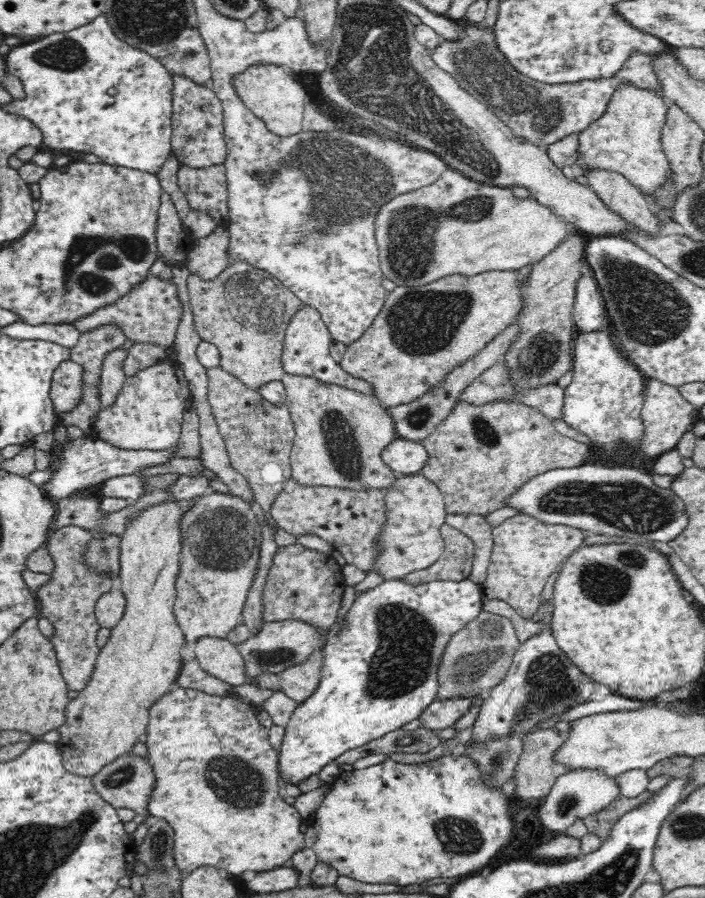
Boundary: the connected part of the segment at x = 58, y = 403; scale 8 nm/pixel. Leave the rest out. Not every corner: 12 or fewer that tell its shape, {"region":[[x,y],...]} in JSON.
{"region":[[62,360],[49,395],[55,416],[70,410],[82,390],[82,366]]}

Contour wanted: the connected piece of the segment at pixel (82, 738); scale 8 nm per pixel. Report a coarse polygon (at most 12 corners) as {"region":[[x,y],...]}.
{"region":[[130,520],[122,618],[65,706],[66,772],[91,777],[144,736],[174,686],[179,520]]}

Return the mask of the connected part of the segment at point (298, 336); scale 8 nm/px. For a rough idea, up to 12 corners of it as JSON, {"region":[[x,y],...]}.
{"region":[[318,311],[291,317],[284,372],[375,395],[329,351],[333,340]]}

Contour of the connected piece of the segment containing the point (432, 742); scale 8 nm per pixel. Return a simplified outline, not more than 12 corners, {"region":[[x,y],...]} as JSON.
{"region":[[422,726],[396,729],[354,747],[334,762],[353,764],[362,756],[428,752],[444,739]]}

